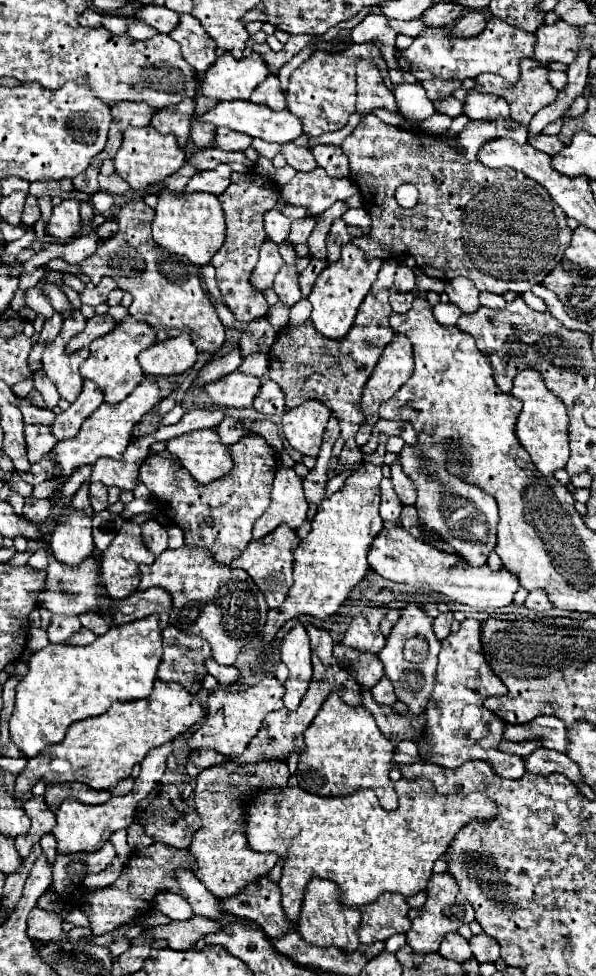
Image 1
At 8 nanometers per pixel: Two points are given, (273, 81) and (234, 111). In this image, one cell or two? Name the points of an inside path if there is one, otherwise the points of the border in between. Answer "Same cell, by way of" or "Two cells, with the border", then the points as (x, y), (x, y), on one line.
Two cells, with the border (250, 101), (254, 102), (255, 104), (268, 106), (269, 108), (271, 108), (271, 110), (274, 111), (281, 111), (287, 109)

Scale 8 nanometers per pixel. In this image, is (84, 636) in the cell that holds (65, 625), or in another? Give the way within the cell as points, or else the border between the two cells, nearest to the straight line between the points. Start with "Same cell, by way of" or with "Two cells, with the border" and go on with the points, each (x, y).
Two cells, with the border (63, 643), (64, 641), (67, 641), (67, 638), (73, 636), (75, 632), (78, 632), (82, 627)

